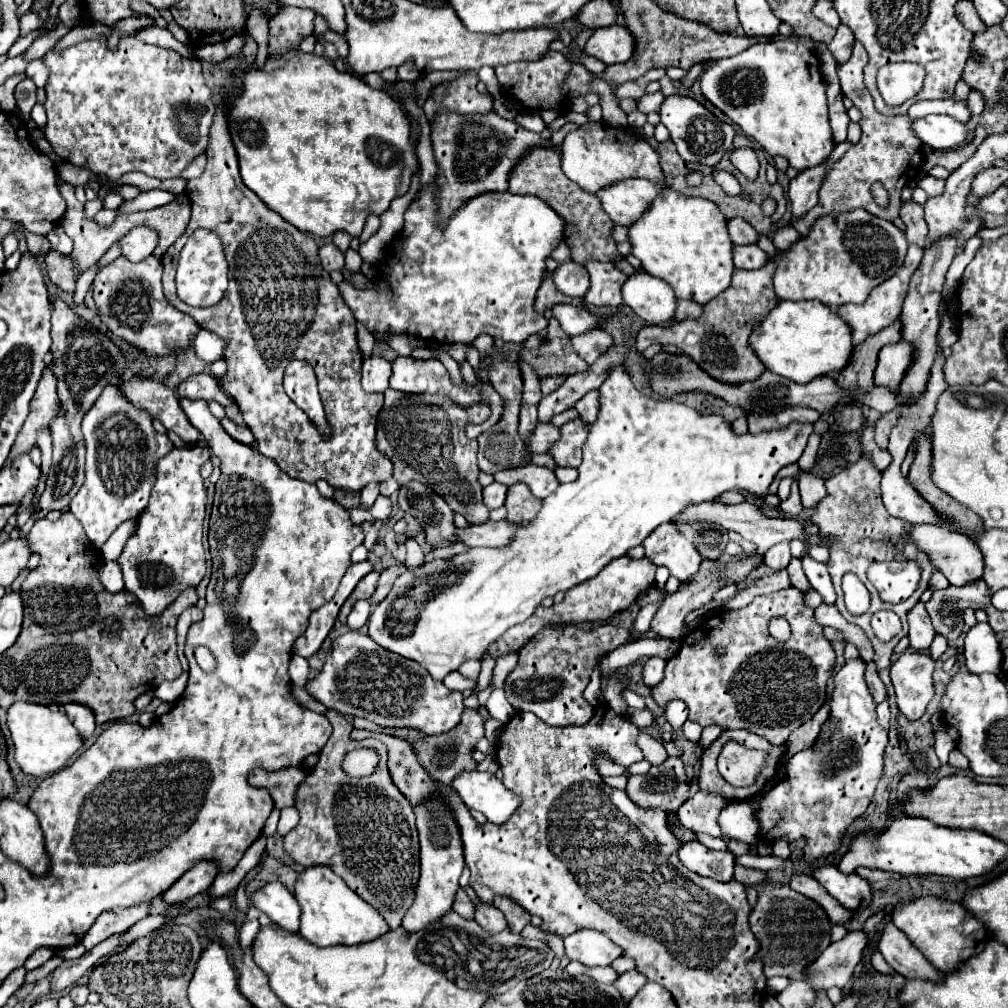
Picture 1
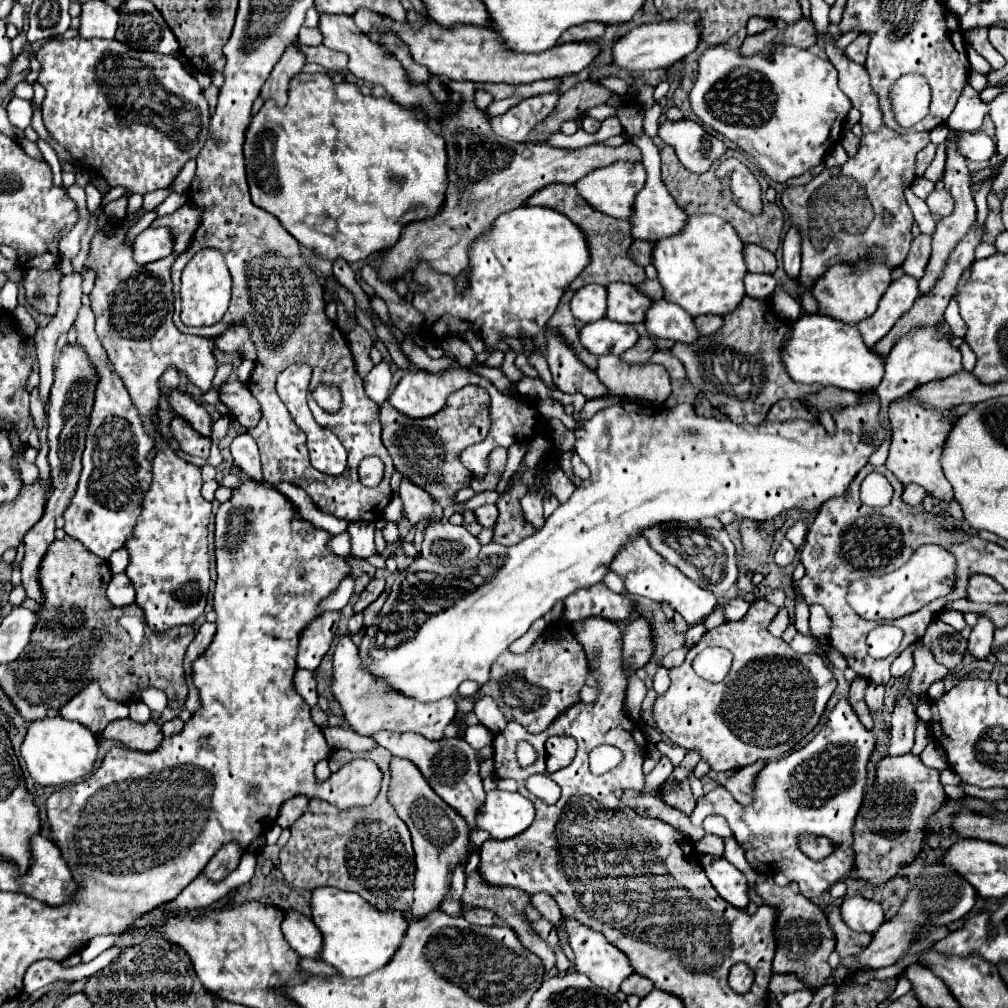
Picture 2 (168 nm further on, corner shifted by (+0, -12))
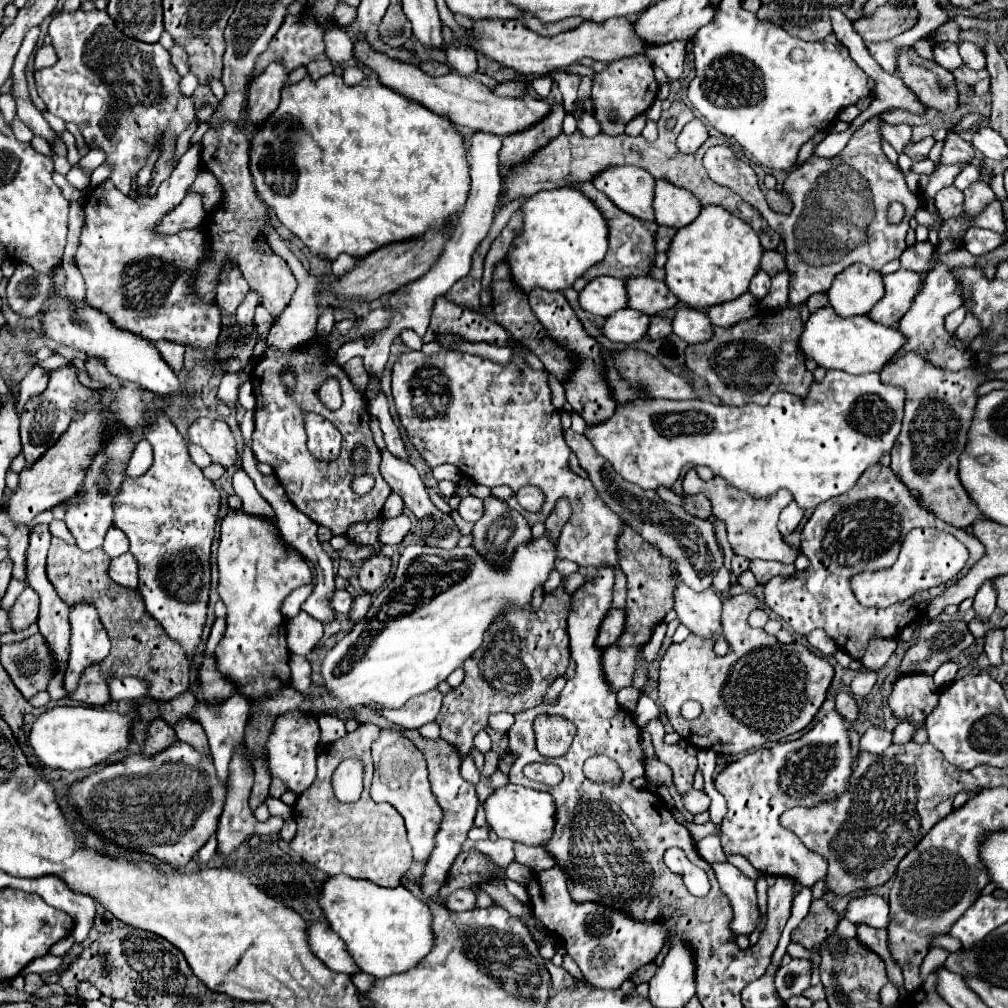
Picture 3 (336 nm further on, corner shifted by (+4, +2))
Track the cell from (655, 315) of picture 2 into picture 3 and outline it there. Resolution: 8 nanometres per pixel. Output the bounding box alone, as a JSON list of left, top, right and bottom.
[672,308,714,344]

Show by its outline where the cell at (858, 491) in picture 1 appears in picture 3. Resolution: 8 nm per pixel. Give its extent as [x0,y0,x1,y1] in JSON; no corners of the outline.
[764,464,984,660]

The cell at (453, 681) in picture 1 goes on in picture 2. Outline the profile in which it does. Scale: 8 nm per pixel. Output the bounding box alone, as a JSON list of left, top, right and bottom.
[474,698,508,734]

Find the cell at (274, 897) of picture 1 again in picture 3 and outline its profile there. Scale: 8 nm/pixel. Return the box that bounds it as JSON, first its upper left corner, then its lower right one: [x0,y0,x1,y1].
[308,922,362,974]

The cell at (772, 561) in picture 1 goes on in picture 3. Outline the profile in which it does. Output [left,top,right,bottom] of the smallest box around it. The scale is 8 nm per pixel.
[778,502,804,536]

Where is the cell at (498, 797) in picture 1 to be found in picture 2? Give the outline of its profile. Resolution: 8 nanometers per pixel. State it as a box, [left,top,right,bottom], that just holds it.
[476,790,534,840]

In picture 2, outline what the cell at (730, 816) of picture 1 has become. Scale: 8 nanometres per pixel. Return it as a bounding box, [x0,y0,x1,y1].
[704,816,732,838]

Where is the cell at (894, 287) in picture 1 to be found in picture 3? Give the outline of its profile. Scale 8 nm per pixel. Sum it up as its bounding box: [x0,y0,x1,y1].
[868,268,920,326]

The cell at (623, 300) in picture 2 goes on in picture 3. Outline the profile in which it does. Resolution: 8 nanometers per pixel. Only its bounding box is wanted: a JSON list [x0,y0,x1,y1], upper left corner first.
[626,276,678,316]

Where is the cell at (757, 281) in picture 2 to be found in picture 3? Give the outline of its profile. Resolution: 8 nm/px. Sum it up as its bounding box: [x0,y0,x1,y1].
[750,272,770,300]

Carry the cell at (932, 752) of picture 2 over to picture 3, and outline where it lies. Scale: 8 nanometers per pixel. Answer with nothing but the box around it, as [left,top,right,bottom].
[888,676,938,742]

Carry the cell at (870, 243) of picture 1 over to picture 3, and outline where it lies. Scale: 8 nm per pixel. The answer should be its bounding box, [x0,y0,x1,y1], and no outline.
[828,264,884,318]

